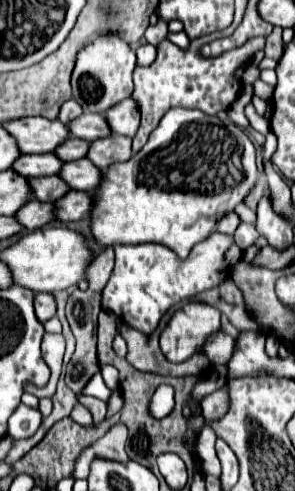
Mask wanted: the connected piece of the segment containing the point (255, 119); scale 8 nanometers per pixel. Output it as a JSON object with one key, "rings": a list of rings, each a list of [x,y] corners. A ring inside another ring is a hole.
{"rings":[[[250,103],[250,105],[246,105],[246,109],[244,109],[244,113],[246,113],[246,117],[248,117],[248,121],[250,121],[250,125],[252,125],[254,129],[258,129],[258,131],[260,131],[262,135],[266,135],[266,133],[270,131],[270,127],[268,127],[268,121],[256,115],[256,111],[254,111],[254,105],[252,105],[252,103]]]}

